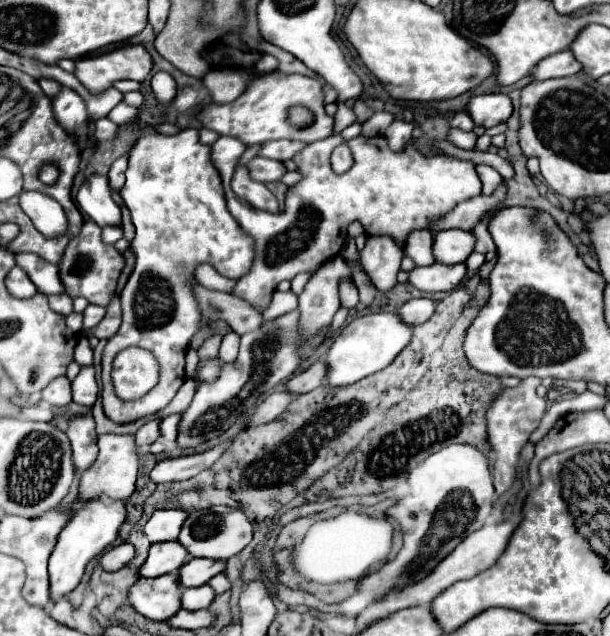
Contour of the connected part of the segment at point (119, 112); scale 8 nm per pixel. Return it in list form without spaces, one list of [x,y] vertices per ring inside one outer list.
[[[122,101],[122,103],[118,103],[118,107],[112,109],[112,113],[108,115],[108,119],[114,121],[118,127],[130,125],[130,123],[136,123],[138,121],[138,111]]]

